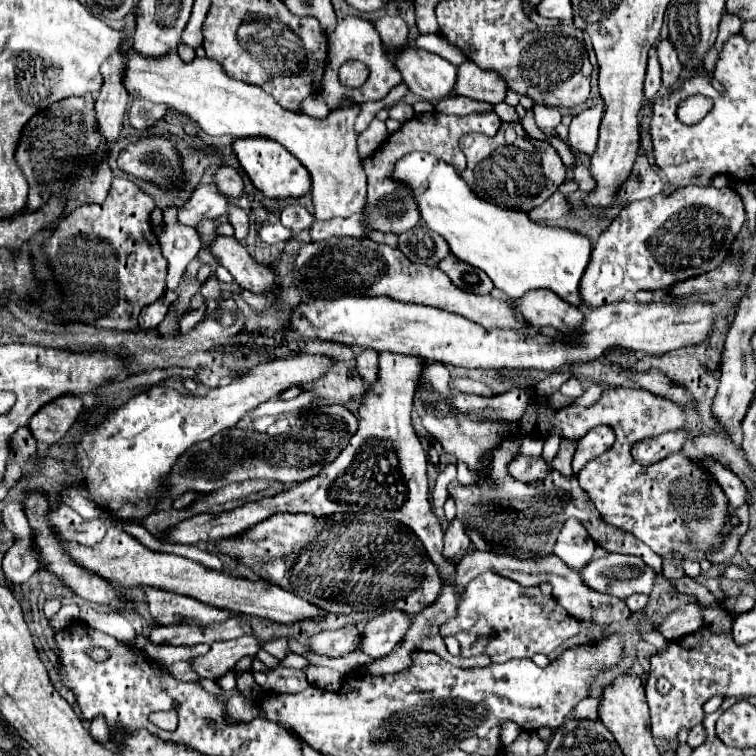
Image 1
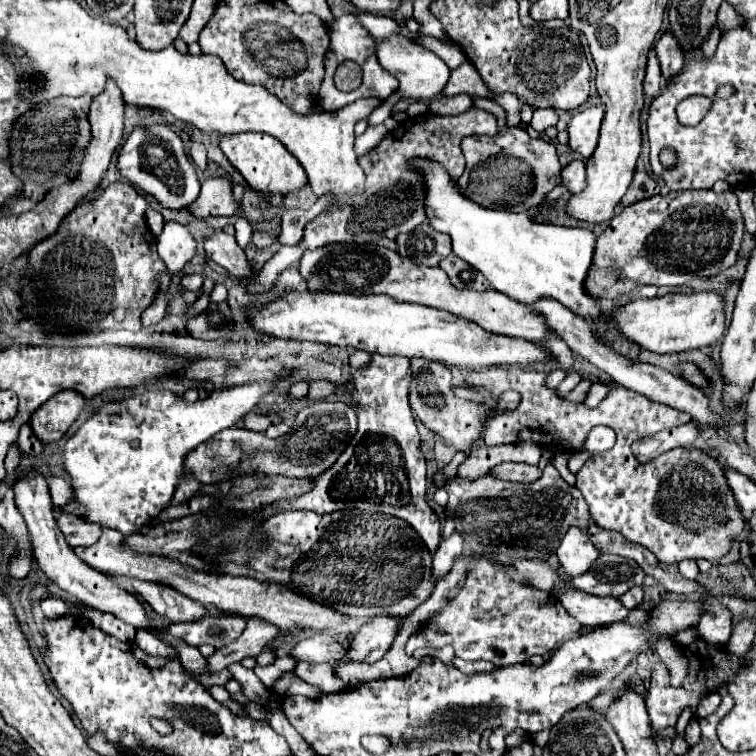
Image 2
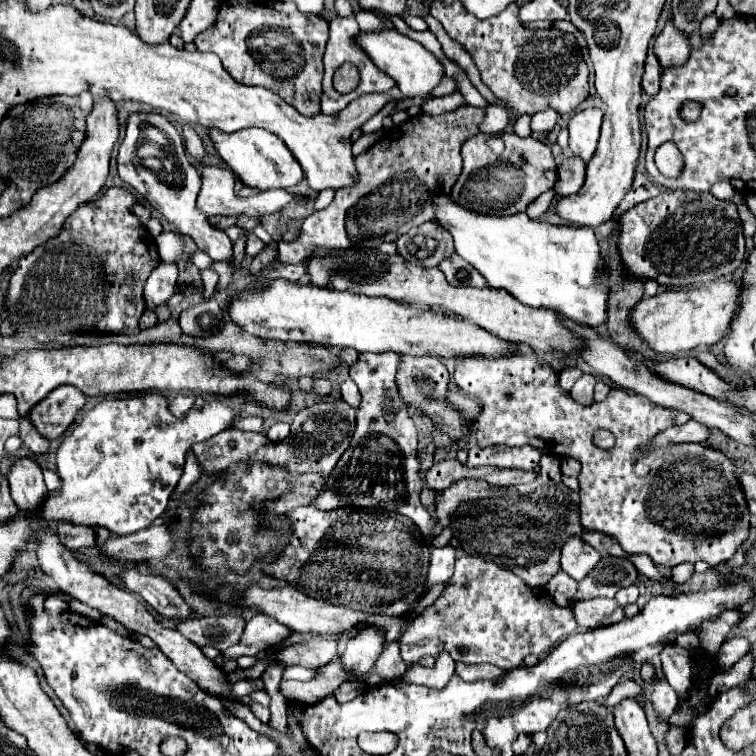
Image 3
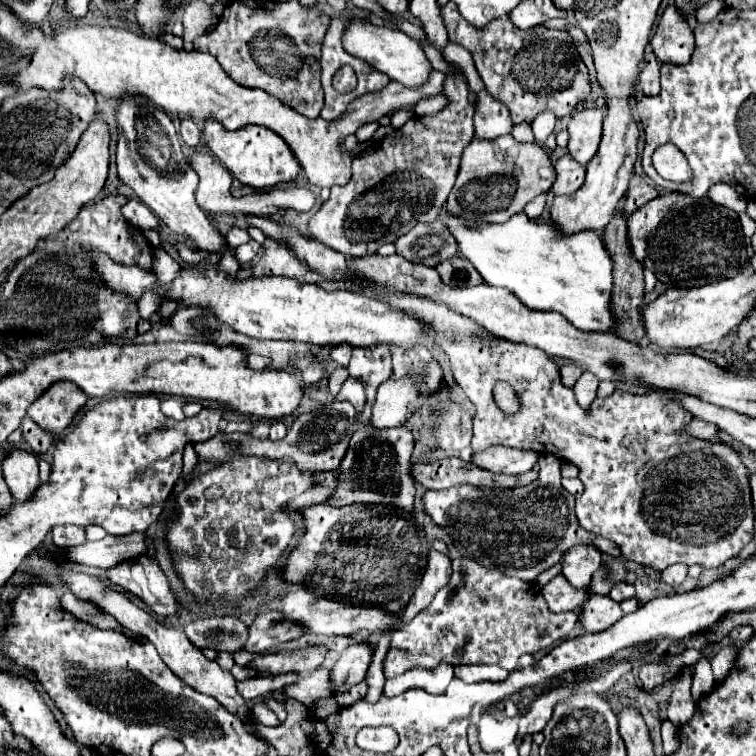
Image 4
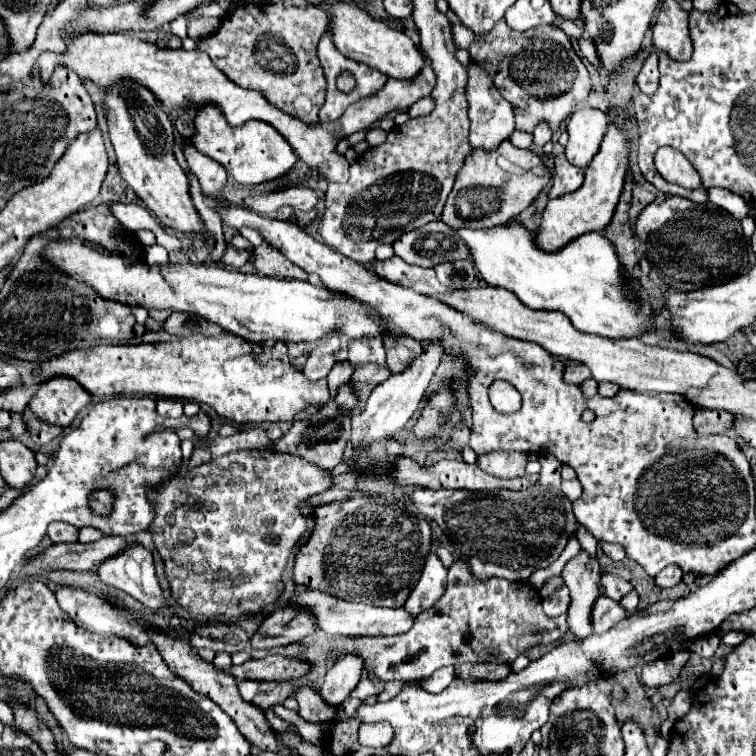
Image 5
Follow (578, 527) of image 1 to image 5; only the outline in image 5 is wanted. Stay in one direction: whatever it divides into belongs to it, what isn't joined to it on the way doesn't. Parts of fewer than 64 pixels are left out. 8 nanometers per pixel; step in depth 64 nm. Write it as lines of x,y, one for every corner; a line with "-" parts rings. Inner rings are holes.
586,552
574,556
562,570
562,578
570,590
570,608
568,632
574,640
582,642
592,636
592,610
600,592
600,566
596,558
590,558

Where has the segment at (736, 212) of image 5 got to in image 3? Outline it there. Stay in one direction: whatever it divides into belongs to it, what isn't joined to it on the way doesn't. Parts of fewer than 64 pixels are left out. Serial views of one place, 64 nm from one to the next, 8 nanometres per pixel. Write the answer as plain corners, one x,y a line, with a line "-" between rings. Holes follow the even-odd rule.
716,182
712,188
710,188
710,194
716,196
718,200
726,200
726,202
734,202
736,206
740,206
744,202
744,198
734,190
734,186
730,182

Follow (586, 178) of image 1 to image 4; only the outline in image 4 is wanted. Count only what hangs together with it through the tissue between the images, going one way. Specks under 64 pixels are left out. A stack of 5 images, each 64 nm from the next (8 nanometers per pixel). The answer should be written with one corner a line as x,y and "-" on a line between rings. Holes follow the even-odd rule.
568,154
562,156
554,164
556,180
552,185
554,196
564,196
576,192
584,182
584,166
572,160

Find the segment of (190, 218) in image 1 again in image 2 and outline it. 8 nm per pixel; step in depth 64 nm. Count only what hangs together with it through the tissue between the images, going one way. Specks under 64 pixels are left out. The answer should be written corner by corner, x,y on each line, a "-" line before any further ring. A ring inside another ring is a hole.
210,176
202,182
200,196
190,206
190,216
208,218
208,216
236,216
240,214
242,204
236,202
230,178
228,176

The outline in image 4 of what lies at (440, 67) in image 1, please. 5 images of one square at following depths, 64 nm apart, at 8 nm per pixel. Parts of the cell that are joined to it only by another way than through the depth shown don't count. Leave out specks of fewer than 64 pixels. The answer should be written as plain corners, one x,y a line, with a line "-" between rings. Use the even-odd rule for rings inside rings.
346,16
344,20
346,20
346,28
342,32
342,46
348,54
368,62
378,72
384,72
386,76
390,76
392,80
396,80
408,88
416,88
428,80
428,74
432,68
430,68
430,62
428,62
424,50
420,48
420,44
416,40
412,40
410,36
406,36
400,30
392,30
388,26
376,26
358,16

